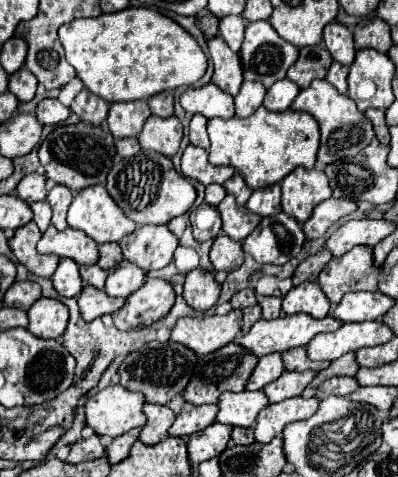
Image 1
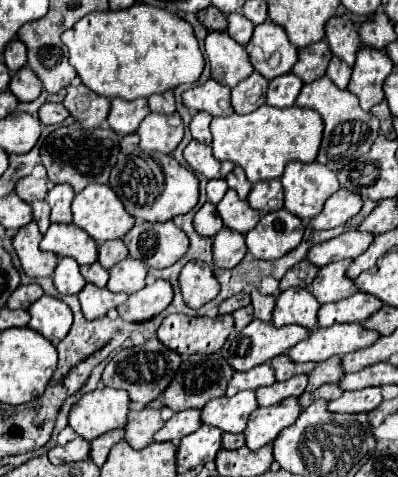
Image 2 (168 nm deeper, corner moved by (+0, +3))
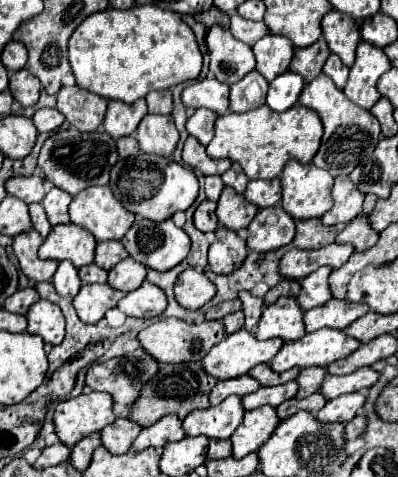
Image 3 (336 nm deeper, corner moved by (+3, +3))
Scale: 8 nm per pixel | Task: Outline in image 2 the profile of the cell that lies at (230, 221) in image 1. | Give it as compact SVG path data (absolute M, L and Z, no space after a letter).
M228 189L224 199L218 203L218 215L222 217L224 225L238 233L248 233L256 227L260 221L260 213L248 205L248 201L242 201L234 189Z

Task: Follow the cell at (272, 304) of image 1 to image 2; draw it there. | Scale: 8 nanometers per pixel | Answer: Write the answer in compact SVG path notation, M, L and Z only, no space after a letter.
M252 291L250 297L252 297L252 305L254 305L254 317L260 319L260 321L270 321L276 297L262 295L260 291Z

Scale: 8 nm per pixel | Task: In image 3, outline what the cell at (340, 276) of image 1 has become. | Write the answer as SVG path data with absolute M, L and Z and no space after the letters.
M321 267L301 281L301 291L297 295L297 303L303 311L307 311L311 307L319 307L331 299L331 291L327 285L329 273L331 273L329 267Z

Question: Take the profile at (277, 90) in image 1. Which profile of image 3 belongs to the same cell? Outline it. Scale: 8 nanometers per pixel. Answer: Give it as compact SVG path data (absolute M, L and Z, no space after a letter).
M285 71L283 75L279 75L277 79L273 79L269 83L269 91L267 91L267 105L273 109L273 111L287 111L291 109L301 91L303 91L303 77L293 73L293 71Z

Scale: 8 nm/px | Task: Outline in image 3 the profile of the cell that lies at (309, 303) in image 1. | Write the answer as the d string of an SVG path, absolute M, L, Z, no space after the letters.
M281 297L281 301L265 307L255 331L257 339L279 337L285 343L297 341L301 335L305 335L303 311L291 297Z

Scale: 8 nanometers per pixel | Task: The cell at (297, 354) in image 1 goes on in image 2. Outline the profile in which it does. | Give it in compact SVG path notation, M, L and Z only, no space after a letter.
M288 353L286 355L280 355L280 357L274 357L270 361L270 365L272 365L278 381L286 381L292 375L298 375L298 373L306 373L308 375L316 367L316 363L296 363L296 361L292 361L288 357Z

